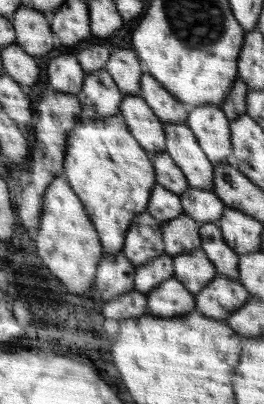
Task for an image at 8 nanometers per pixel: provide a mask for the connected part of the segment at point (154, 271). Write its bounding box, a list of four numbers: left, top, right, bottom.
[134,255,173,294]

